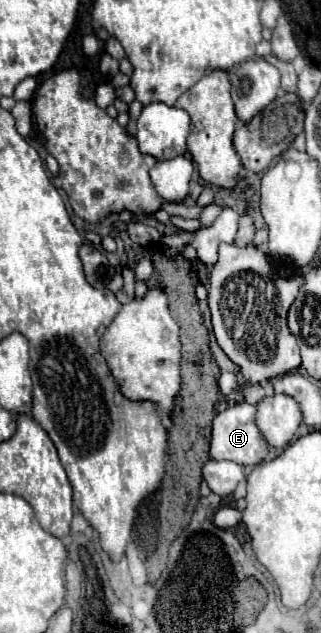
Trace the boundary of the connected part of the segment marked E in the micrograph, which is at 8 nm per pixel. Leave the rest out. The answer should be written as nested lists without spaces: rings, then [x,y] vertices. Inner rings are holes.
[[[235,404],[231,408],[221,410],[213,420],[213,436],[211,436],[211,458],[213,460],[231,460],[241,466],[257,466],[269,454],[269,444],[263,440],[259,426],[255,424],[255,406],[253,404]]]

